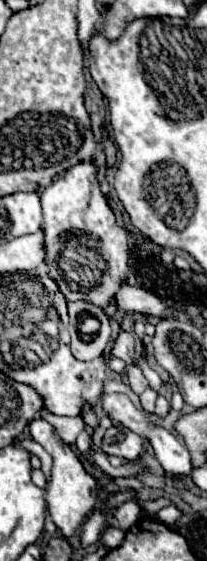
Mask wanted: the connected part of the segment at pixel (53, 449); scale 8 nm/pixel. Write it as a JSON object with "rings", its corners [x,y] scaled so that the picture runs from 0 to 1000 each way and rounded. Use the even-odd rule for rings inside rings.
{"rings":[[[174,745],[174,749],[145,752],[145,774],[155,774],[155,781],[164,781],[184,791],[213,795],[213,802],[222,802],[222,806],[251,813],[251,820],[261,820],[242,863],[222,866],[232,913],[242,913],[261,934],[300,945],[300,952],[309,952],[319,959],[338,959],[338,955],[377,945],[377,938],[396,934],[406,920],[444,909],[444,902],[454,902],[464,891],[473,891],[473,884],[464,884],[464,877],[473,877],[473,870],[464,870],[464,852],[435,848],[435,845],[406,838],[406,831],[396,831],[386,816],[357,809],[357,802],[348,802],[319,788],[300,788],[300,781],[271,777],[271,766],[261,766],[251,756],[232,756],[232,752],[203,749],[203,745]]]}

